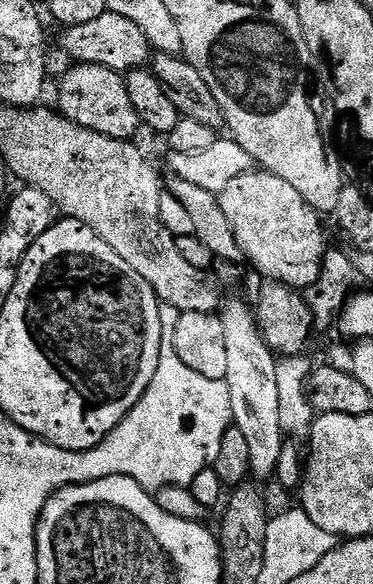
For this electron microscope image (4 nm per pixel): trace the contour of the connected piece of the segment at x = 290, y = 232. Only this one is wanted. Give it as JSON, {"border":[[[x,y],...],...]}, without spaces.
{"border":[[[253,168],[250,172],[230,180],[230,185],[218,195],[222,204],[222,212],[226,212],[226,220],[230,220],[230,228],[234,230],[234,240],[238,240],[238,248],[242,248],[244,262],[252,265],[251,269],[263,278],[272,282],[280,282],[283,286],[291,286],[297,292],[303,292],[319,278],[323,268],[326,244],[324,244],[324,226],[321,215],[310,209],[306,200],[298,196],[298,192],[286,180],[268,173],[266,170]]]}

